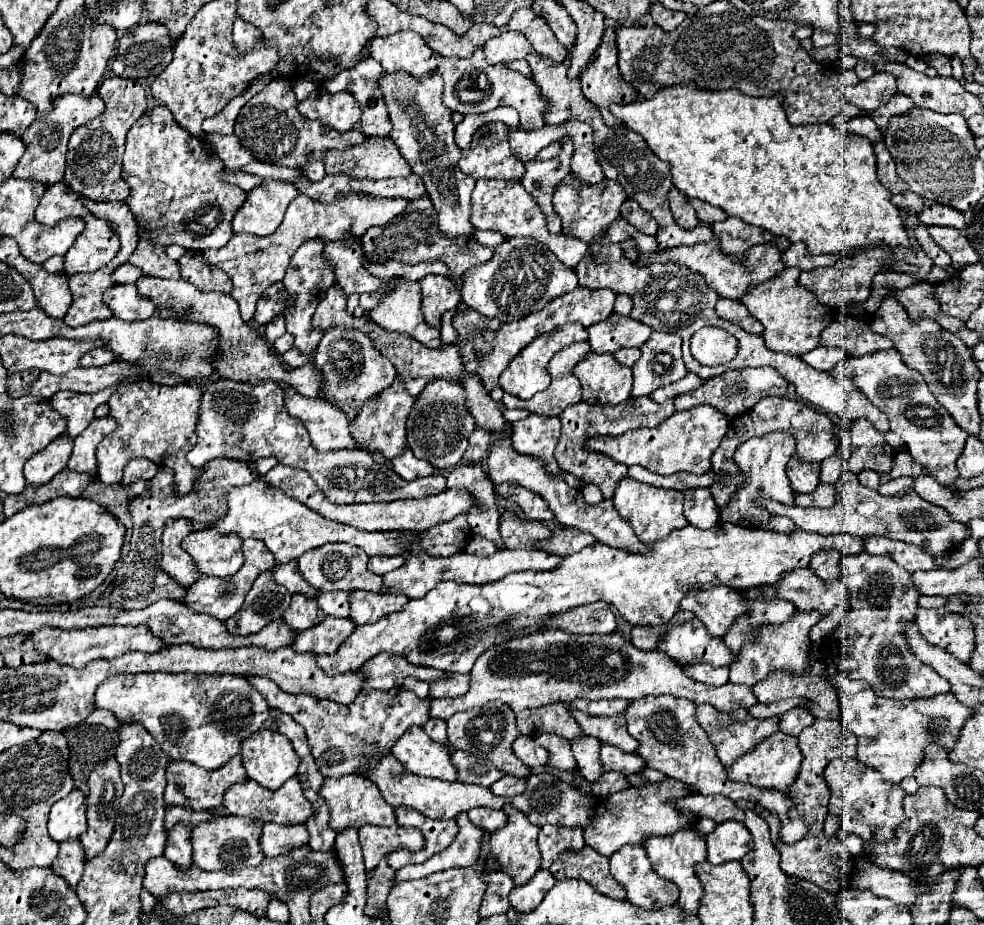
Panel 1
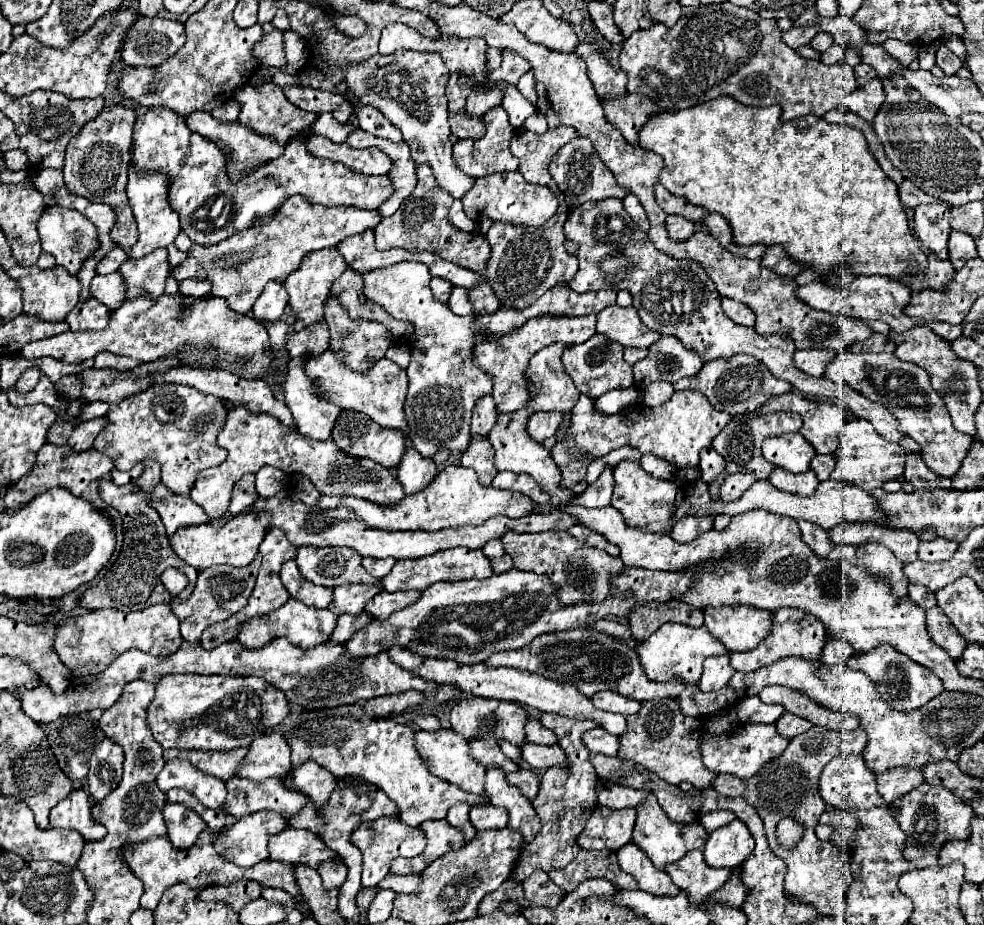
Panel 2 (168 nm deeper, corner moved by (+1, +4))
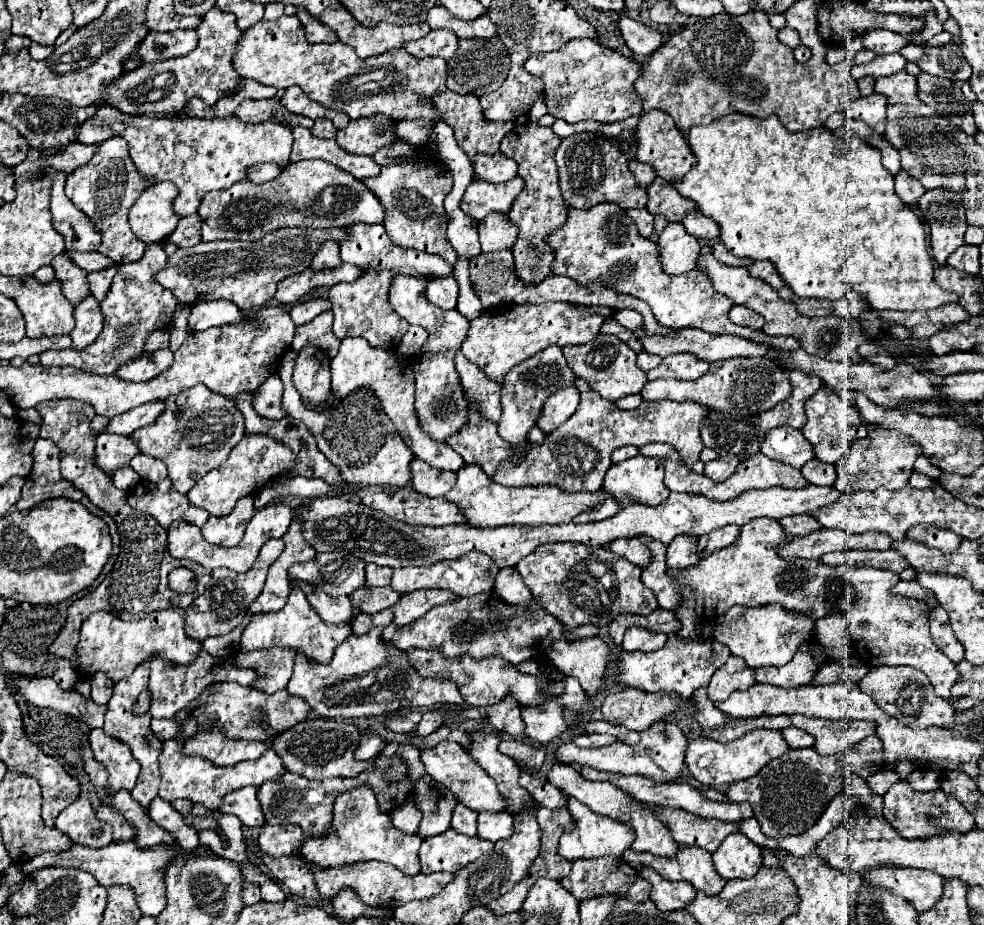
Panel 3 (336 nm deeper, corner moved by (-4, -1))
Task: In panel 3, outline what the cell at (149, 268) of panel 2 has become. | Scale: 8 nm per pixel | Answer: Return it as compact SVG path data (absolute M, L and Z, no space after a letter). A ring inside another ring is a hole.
M148 245L144 251L144 257L134 261L134 263L124 263L118 269L118 275L112 281L112 287L106 295L104 301L100 301L100 311L104 315L104 329L100 337L88 345L82 351L76 349L62 349L62 351L44 351L40 353L40 363L42 365L70 365L86 373L96 373L96 375L116 375L116 371L140 355L144 355L144 343L148 335L156 329L168 329L174 309L178 305L176 297L160 287L154 281L154 275L166 267L166 253L162 247Z

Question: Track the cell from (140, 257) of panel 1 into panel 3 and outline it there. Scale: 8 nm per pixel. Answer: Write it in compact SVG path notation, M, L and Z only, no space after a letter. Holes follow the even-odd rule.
M102 105L92 119L86 119L80 127L78 143L102 143L110 137L124 137L130 147L130 157L136 169L152 179L152 183L172 181L178 185L180 195L174 201L178 217L186 217L198 211L200 199L210 191L228 189L246 179L246 171L258 163L288 165L292 149L292 131L280 123L242 123L236 117L196 119L196 117L146 117L124 115L116 107Z

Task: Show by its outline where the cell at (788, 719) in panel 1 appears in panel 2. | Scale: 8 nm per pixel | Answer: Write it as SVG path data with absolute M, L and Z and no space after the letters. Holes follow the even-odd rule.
M785 712L785 714L775 722L775 726L777 726L777 732L779 732L781 736L793 738L793 736L809 730L809 728L811 728L811 722L807 722L805 718L799 718L799 716L795 716L795 714L787 714L787 712Z

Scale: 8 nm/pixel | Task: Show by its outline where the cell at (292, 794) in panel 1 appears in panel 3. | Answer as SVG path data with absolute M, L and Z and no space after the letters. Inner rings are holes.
M242 787L240 791L230 791L228 795L224 795L218 811L236 815L246 827L264 825L264 813L256 799L256 787Z

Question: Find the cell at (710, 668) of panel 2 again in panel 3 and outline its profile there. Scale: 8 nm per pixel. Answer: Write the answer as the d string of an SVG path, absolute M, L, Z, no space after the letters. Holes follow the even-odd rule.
M730 657L714 675L708 685L710 701L724 701L732 691L746 691L756 683L754 671L740 657Z

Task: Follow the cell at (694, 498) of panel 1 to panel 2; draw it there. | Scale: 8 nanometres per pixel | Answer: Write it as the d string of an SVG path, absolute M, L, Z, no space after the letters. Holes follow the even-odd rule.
M685 514L685 516L679 518L679 522L673 526L671 538L675 538L677 542L691 542L691 540L695 540L699 534L711 530L711 528L713 528L713 520L715 520L715 518L699 518L699 514Z

